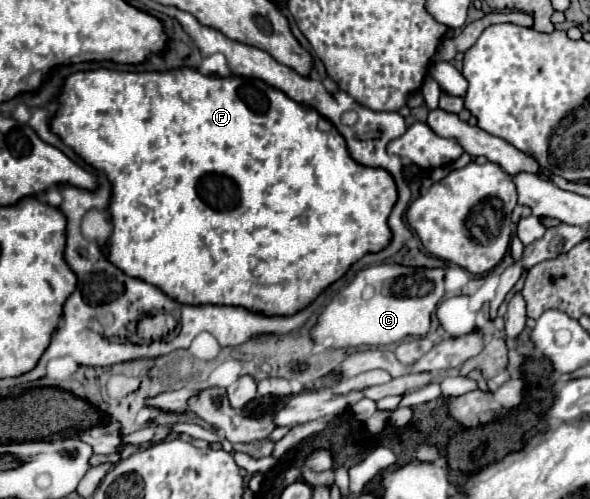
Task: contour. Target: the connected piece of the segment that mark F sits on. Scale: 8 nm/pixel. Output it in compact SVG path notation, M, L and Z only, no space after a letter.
M102 68L92 72L76 72L66 78L60 94L60 110L54 114L50 126L66 146L70 146L92 168L106 172L112 182L110 212L114 232L110 236L108 260L114 266L132 278L158 286L164 294L180 304L226 304L240 306L250 312L262 312L264 316L292 316L294 312L300 312L312 304L362 256L382 252L392 242L388 216L398 200L398 190L390 172L382 168L368 168L352 160L346 142L336 128L328 132L318 128L320 118L322 116L314 108L290 100L284 92L256 78L214 78L192 68L172 72L116 72Z

